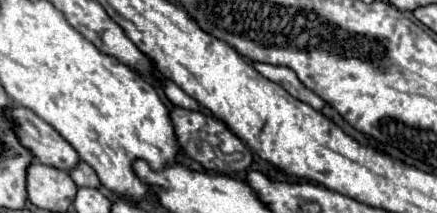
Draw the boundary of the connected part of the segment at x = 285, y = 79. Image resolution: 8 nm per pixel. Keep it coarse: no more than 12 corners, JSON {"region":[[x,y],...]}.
{"region":[[253,67],[295,99],[321,111],[325,101],[309,91],[289,67]]}

